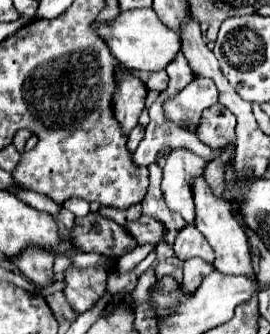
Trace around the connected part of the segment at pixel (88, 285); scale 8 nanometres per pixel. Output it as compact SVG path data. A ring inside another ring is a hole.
M70 266L64 272L64 298L72 306L76 314L84 314L86 310L94 308L96 302L106 292L108 270L104 266L88 266L88 268L74 268Z

